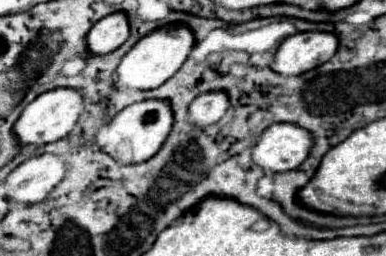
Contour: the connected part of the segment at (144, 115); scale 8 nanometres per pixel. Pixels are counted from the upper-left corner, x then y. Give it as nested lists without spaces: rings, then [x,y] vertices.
[[[144,99],[124,107],[108,125],[106,125],[106,143],[102,151],[114,157],[118,163],[142,163],[148,161],[166,141],[174,121],[174,111],[168,99]]]

